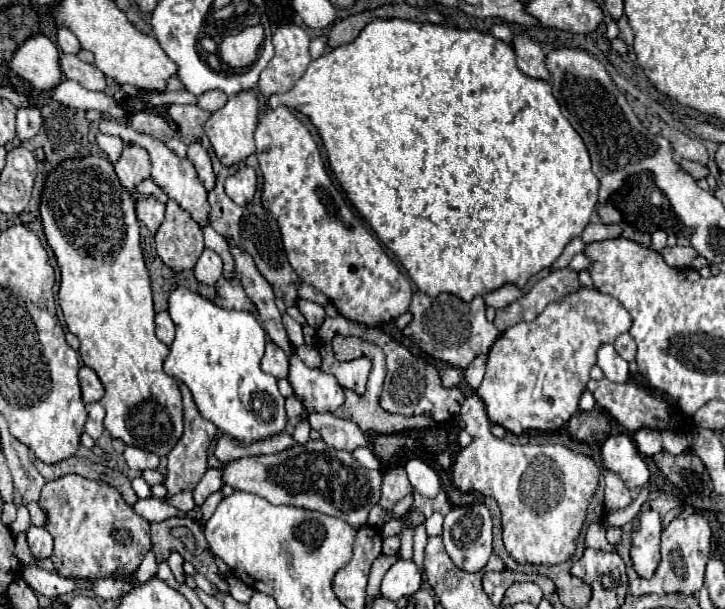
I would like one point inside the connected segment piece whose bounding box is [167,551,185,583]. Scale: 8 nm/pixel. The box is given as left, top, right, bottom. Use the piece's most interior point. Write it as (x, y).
(175, 560)

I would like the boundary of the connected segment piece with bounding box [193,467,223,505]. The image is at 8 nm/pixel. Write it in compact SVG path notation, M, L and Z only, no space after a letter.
M211 467L205 475L203 475L203 479L199 481L199 485L195 487L195 491L193 491L193 497L195 497L195 503L197 505L203 505L203 501L211 495L211 493L215 493L215 491L219 491L221 487L223 487L223 471L221 469L217 469L217 467Z

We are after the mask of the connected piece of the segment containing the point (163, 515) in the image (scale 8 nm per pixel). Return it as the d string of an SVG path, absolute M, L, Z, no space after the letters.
M153 497L137 501L137 503L133 505L133 509L135 509L143 519L147 519L149 523L153 523L153 521L163 521L163 519L169 519L169 517L175 517L175 515L177 515L177 517L183 515L179 509L171 507L169 503L165 503L165 501L161 501L161 499L153 499Z

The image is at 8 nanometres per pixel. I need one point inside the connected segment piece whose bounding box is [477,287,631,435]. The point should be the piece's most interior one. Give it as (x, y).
(536, 372)

